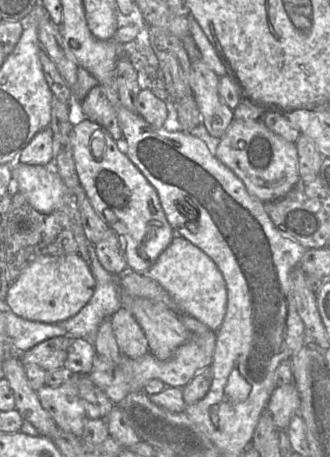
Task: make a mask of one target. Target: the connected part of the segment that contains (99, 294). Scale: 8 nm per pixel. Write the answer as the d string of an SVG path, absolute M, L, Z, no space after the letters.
M89 246L88 249L91 253L92 259L91 262L88 262L88 264L96 280L94 294L88 303L76 315L54 324L64 328L71 337L84 338L94 344L93 339L101 323L105 319L110 318L113 313L122 307L122 290L121 286L119 285L119 280L117 279L118 275L111 274L103 268L97 258L95 248L93 249L91 246Z

